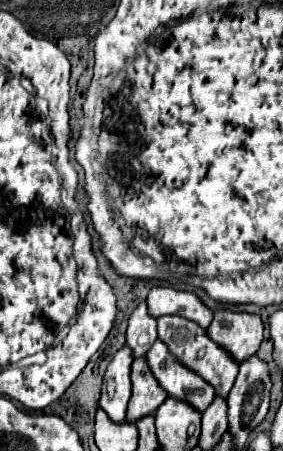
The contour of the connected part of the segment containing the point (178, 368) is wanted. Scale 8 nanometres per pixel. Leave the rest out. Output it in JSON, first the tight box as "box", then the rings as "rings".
{"box":[146,340,212,412],"rings":[[[156,340],[146,354],[148,366],[168,396],[196,406],[200,412],[212,402],[212,386],[194,370],[184,366],[162,340]]]}

